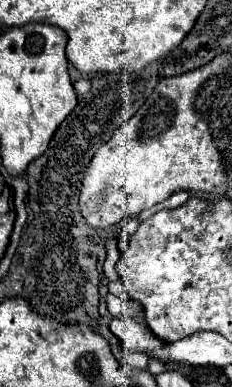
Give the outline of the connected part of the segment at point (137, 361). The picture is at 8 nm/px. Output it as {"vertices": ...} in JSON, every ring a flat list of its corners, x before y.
{"vertices":[[125,353,125,363,133,369,141,369,141,367,147,367,147,359,145,353]]}

